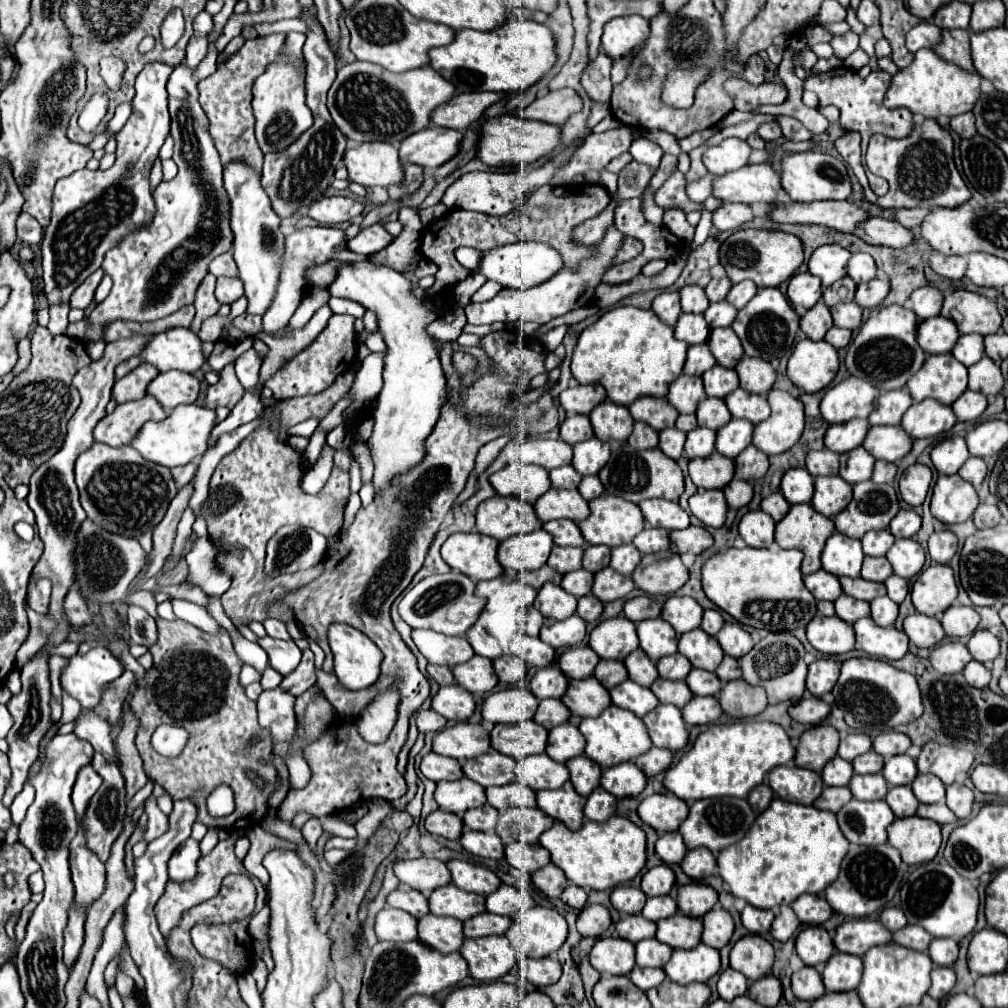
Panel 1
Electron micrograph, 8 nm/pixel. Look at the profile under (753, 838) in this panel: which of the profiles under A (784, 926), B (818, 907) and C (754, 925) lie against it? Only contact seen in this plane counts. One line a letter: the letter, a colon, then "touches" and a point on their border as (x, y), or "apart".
A: touches (783, 905)
B: touches (806, 893)
C: touches (760, 908)

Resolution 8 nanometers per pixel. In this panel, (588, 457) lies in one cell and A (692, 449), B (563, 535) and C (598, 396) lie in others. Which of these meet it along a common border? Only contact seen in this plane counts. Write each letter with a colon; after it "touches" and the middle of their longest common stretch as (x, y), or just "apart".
A: apart
B: apart
C: apart

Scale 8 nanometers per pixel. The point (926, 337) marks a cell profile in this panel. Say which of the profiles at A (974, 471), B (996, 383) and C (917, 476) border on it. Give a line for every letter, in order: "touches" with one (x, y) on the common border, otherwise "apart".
A: apart
B: apart
C: apart

